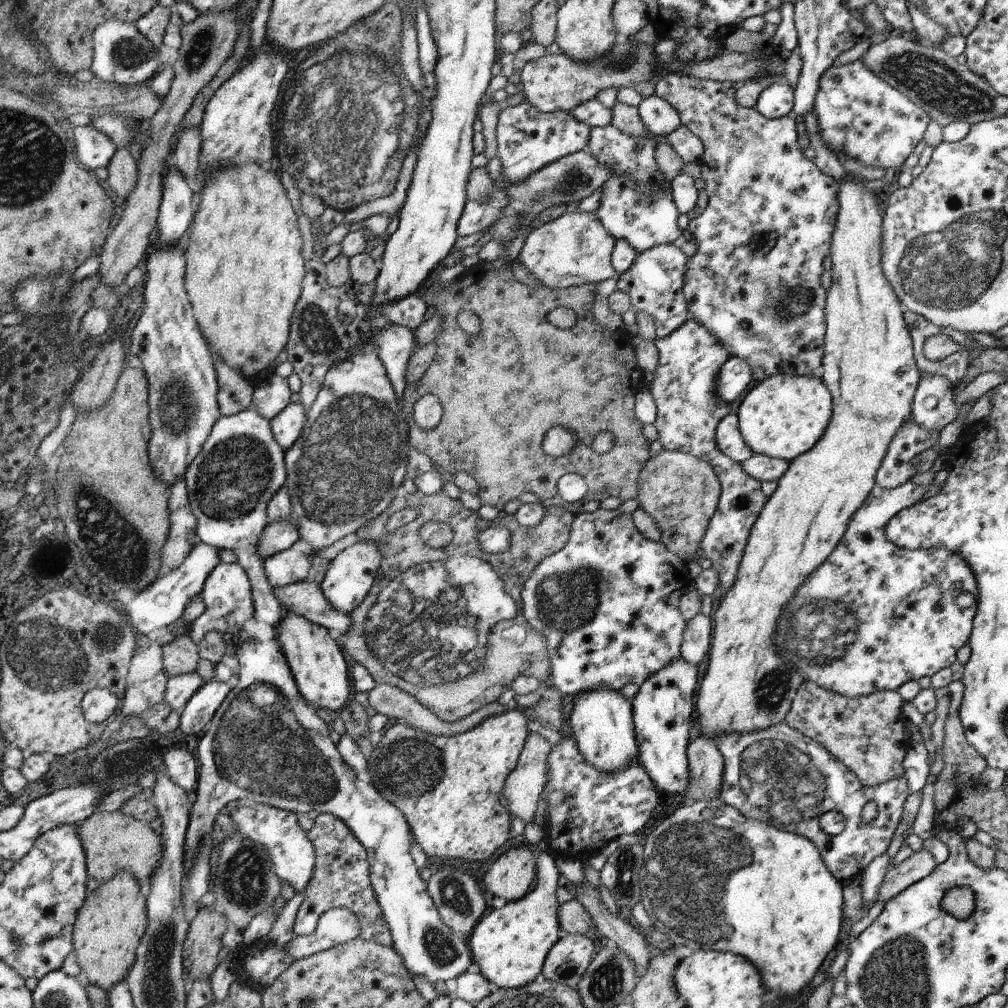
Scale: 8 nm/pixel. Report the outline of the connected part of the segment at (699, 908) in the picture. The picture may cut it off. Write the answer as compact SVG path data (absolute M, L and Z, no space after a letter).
M720 799L694 801L676 809L673 814L664 818L647 835L643 846L643 857L645 863L640 875L641 903L644 904L644 908L654 926L660 932L666 934L675 947L687 946L692 951L706 948L743 956L759 969L759 972L763 976L764 986L768 991L778 990L778 994L782 994L782 996L796 996L796 994L800 994L802 988L810 980L816 980L816 972L822 966L824 958L838 944L840 930L842 930L841 882L835 879L830 869L824 864L819 848L811 840L803 836L774 828L774 826L764 824L759 820L749 819L739 809L732 808L732 805L727 805Z

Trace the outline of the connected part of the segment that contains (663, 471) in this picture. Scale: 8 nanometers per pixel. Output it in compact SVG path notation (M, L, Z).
M663 449L646 461L638 484L639 506L656 521L664 546L686 564L694 560L721 495L721 484L714 469L694 455Z

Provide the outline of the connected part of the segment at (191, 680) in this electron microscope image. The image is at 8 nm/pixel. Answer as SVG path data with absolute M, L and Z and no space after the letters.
M196 671L176 675L168 679L165 688L165 700L172 709L182 708L185 710L187 704L202 688L202 678Z

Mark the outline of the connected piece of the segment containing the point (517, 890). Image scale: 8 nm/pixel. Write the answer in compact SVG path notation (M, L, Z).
M526 846L510 848L504 852L493 864L484 876L486 888L494 896L504 896L508 901L521 899L528 890L537 873L537 860L534 854Z

